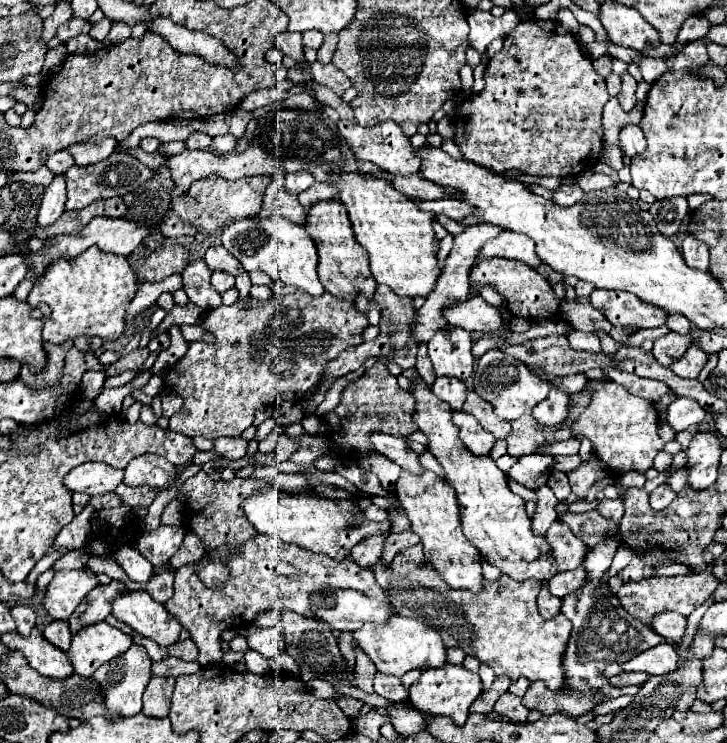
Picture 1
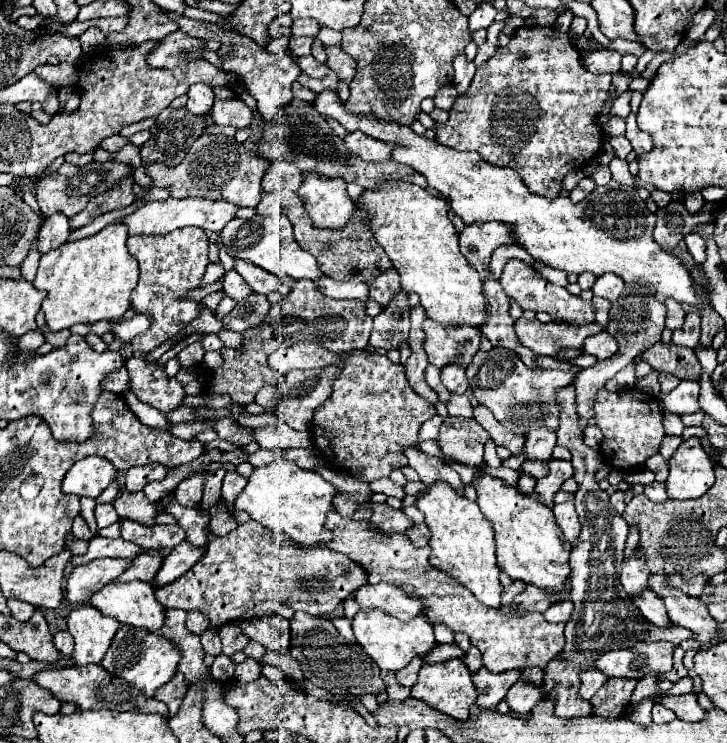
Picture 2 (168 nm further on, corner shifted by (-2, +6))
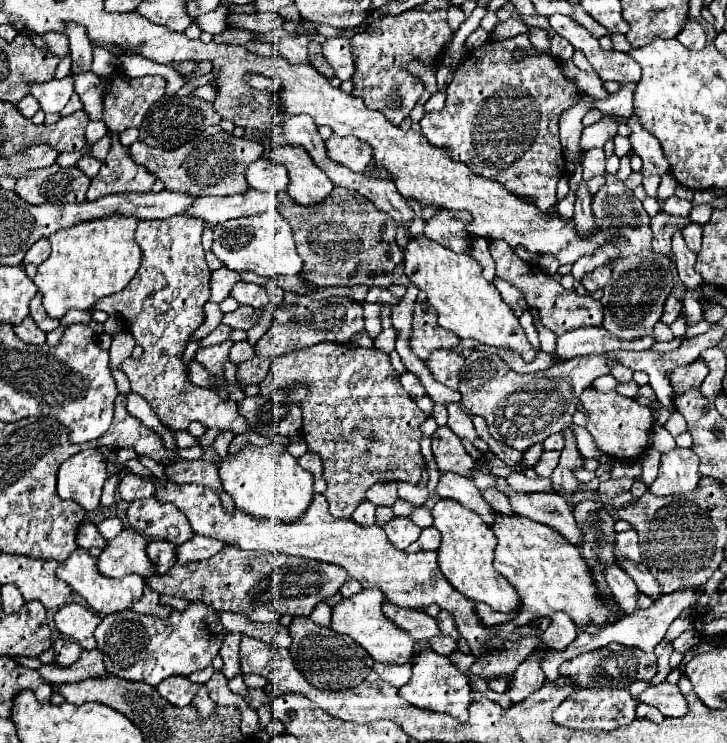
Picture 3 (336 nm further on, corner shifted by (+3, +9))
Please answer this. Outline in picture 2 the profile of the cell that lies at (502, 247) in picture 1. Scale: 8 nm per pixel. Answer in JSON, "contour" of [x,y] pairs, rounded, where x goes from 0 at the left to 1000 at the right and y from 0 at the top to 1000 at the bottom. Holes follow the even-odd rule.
{"contour":[[[666,299],[655,304],[641,304],[633,312],[633,339],[644,350],[644,355],[660,369],[660,377],[669,380],[671,355],[677,339],[685,331],[704,331],[707,310],[693,299]]]}

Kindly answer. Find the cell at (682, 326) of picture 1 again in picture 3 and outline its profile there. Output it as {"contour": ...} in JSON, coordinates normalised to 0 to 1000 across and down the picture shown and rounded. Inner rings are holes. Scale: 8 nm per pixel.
{"contour":[[[920,397],[920,402],[917,402],[917,408],[915,408],[915,419],[912,419],[912,427],[909,427],[909,432],[915,435],[915,437],[923,437],[931,427],[934,427],[934,421],[937,421],[937,405],[928,400],[928,397]]]}

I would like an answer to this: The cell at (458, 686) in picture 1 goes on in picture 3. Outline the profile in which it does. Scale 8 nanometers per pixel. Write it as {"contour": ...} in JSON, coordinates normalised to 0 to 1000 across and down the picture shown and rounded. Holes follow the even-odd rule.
{"contour":[[[579,873],[568,890],[568,911],[563,919],[549,925],[549,935],[568,952],[615,960],[631,970],[642,970],[642,954],[648,949],[648,925],[640,911],[612,882],[604,882],[593,873]]]}

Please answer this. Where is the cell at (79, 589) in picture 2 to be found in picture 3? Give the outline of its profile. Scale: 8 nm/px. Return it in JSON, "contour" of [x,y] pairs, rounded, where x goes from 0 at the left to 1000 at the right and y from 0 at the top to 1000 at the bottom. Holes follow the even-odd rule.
{"contour":[[[175,709],[161,723],[147,728],[136,747],[133,763],[147,777],[169,777],[186,771],[202,779],[216,771],[213,760],[202,747],[202,734],[202,723]]]}

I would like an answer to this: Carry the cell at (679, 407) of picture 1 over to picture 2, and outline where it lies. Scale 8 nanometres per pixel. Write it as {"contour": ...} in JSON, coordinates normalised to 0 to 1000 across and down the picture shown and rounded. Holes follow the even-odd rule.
{"contour":[[[938,511],[922,530],[908,530],[908,541],[911,541],[913,555],[927,555],[933,560],[960,555],[963,552],[960,528],[963,528],[960,514]]]}

